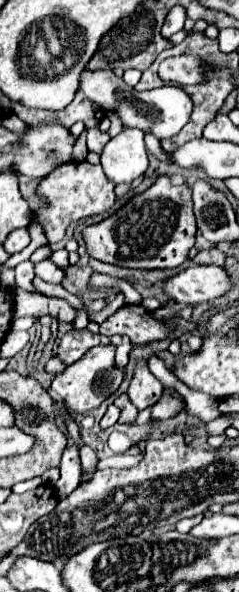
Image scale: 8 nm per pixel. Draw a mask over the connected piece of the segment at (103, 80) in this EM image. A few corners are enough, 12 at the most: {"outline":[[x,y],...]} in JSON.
{"outline":[[83,70],[89,100],[125,126],[175,136],[193,110],[181,88],[137,92],[113,70]]}

